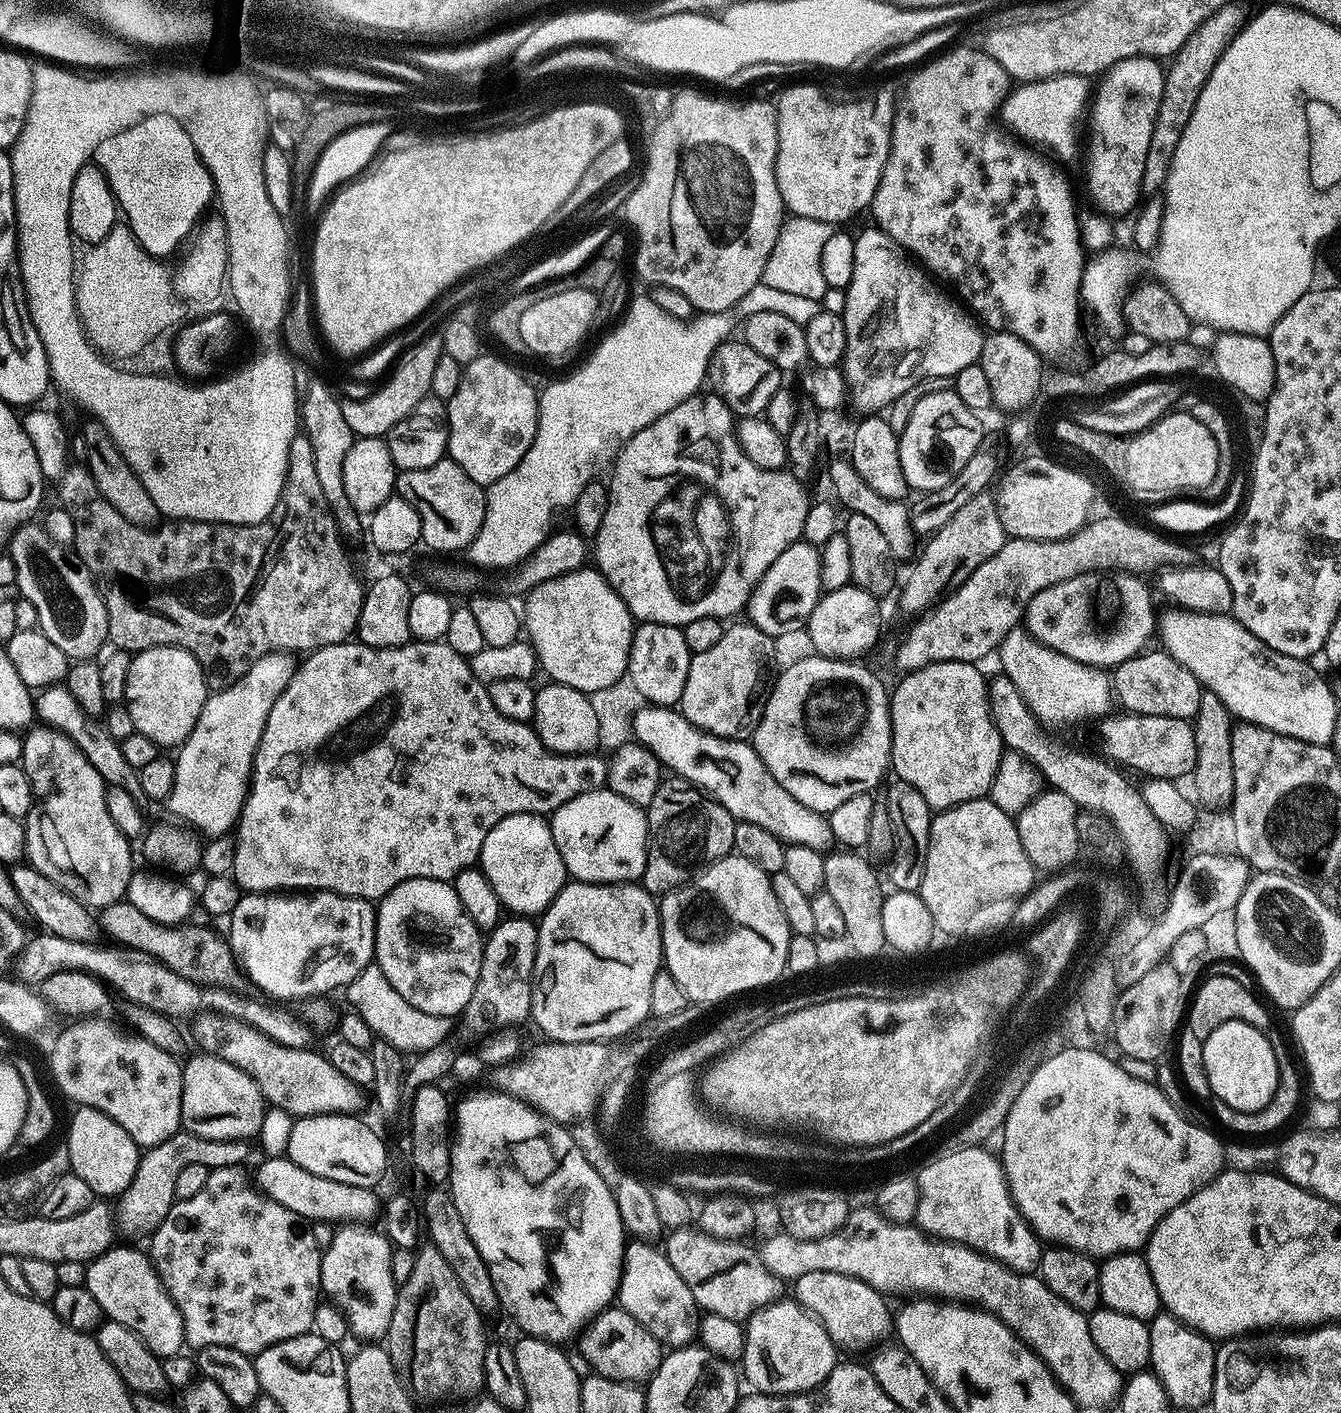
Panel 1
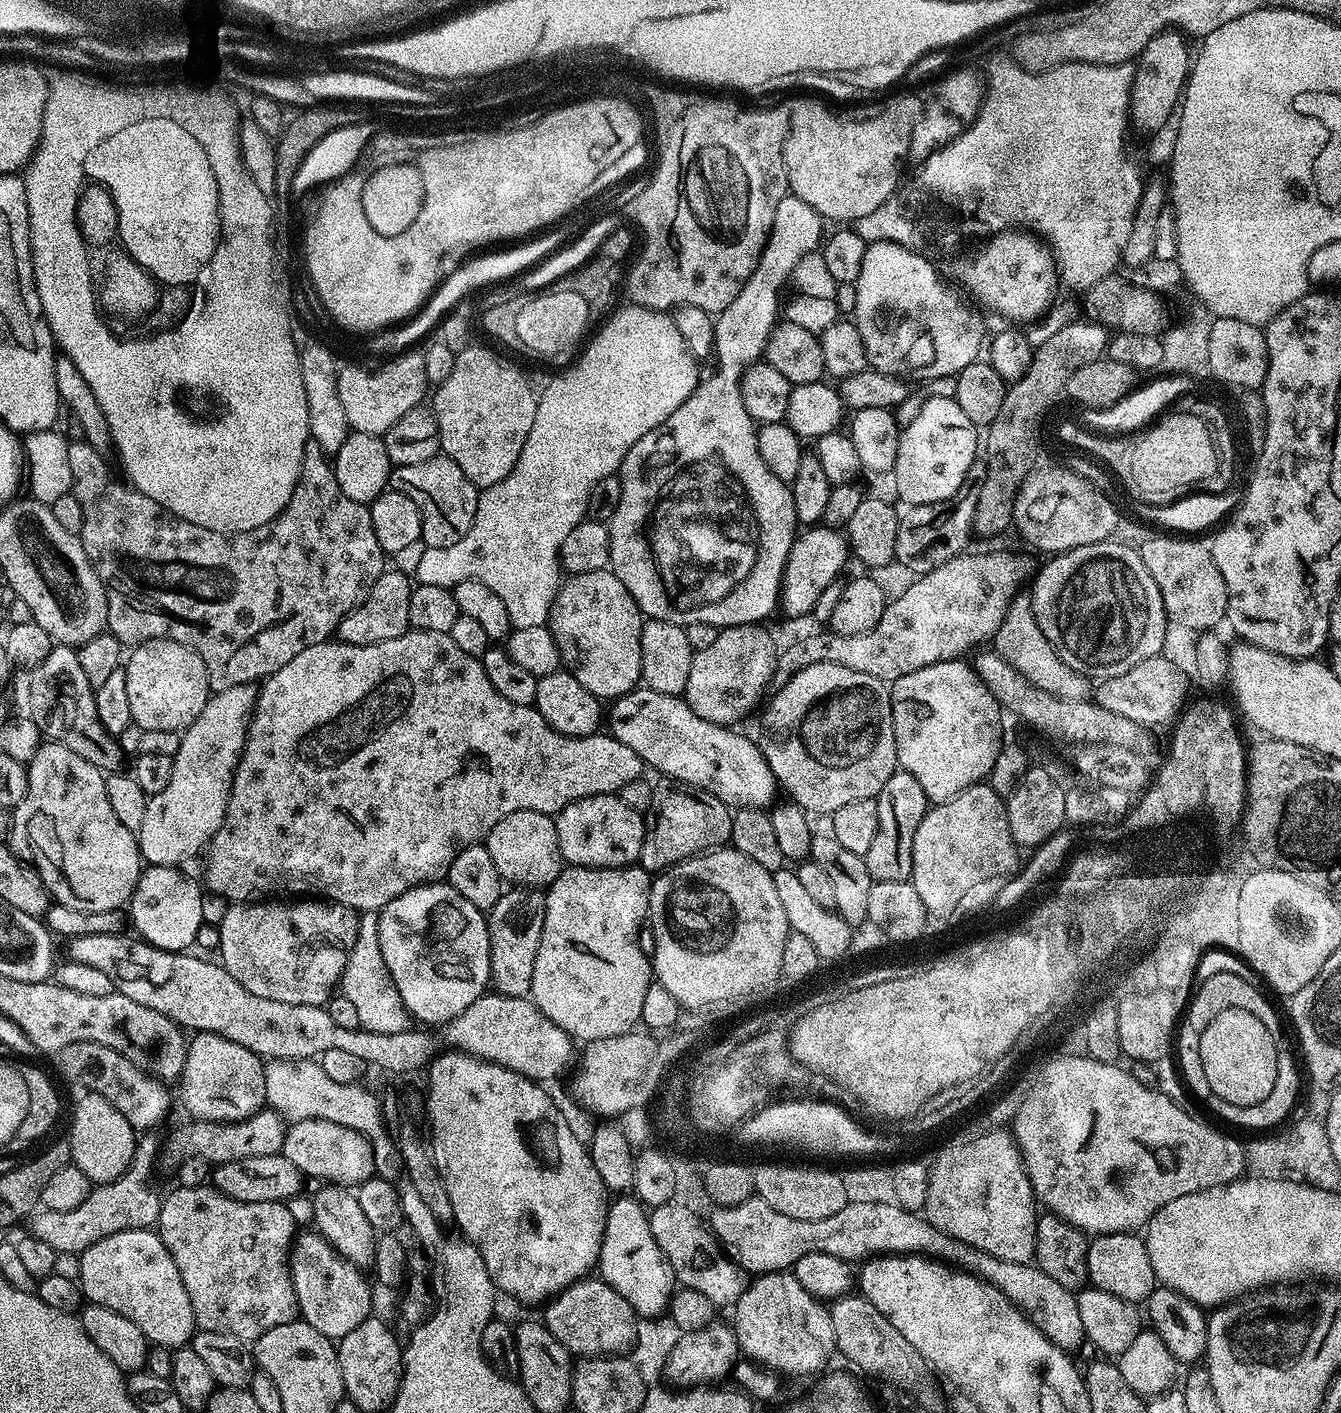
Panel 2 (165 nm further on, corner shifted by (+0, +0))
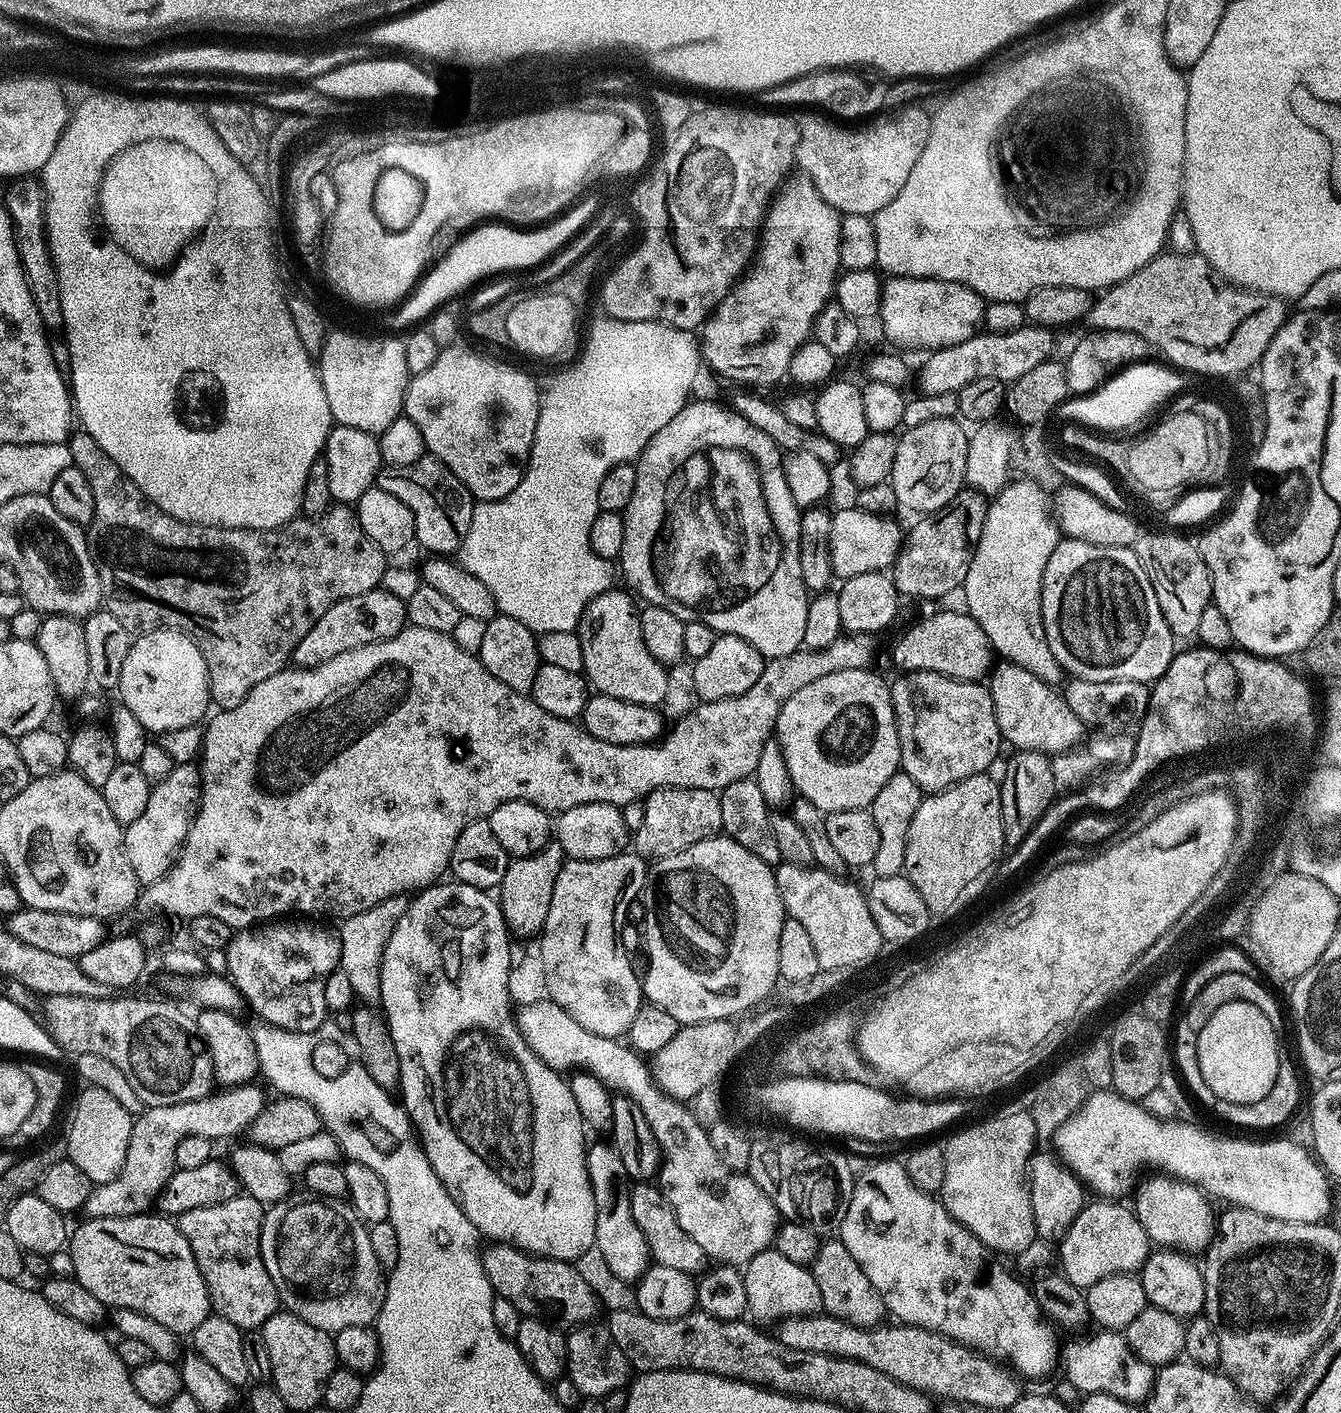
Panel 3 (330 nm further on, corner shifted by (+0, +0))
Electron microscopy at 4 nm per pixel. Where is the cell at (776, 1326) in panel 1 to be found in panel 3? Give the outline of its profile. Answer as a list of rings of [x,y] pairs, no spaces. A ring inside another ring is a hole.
[[[775,1247],[759,1252],[754,1259],[743,1265],[742,1275],[746,1286],[747,1315],[757,1325],[776,1326],[794,1316],[815,1316],[822,1309],[822,1294],[818,1290],[818,1282],[811,1267],[790,1262]]]

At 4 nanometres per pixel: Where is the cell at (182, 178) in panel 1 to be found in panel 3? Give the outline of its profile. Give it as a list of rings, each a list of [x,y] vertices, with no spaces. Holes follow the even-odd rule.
[[[176,144],[132,148],[128,156],[116,161],[116,168],[104,182],[104,212],[108,212],[112,232],[120,236],[120,244],[135,253],[138,263],[153,264],[156,269],[171,261],[173,253],[204,223],[211,208],[212,176],[208,176],[208,168]]]

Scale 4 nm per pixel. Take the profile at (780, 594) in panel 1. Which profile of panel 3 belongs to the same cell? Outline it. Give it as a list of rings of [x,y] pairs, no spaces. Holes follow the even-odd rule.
[[[855,506],[835,509],[832,512],[832,525],[828,538],[828,560],[832,564],[833,577],[841,581],[854,578],[854,574],[879,572],[892,567],[902,543],[902,528],[895,524],[892,518],[865,512]]]

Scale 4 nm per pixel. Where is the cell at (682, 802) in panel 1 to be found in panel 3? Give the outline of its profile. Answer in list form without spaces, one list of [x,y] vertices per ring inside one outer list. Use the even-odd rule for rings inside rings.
[[[659,788],[644,797],[642,803],[644,813],[640,827],[634,832],[634,848],[639,855],[652,862],[663,856],[673,856],[687,848],[695,848],[698,842],[711,840],[722,829],[720,797],[716,792],[705,788]]]

